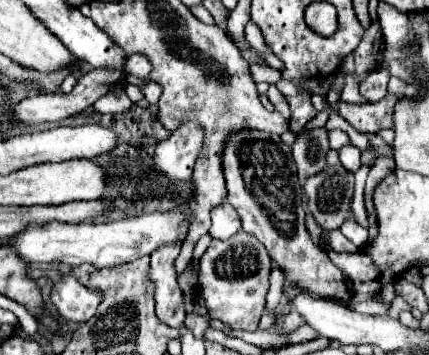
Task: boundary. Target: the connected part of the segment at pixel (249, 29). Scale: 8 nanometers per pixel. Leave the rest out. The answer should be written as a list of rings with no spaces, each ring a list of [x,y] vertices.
[[[252,20],[246,24],[244,34],[246,34],[246,42],[248,42],[254,50],[258,50],[258,52],[270,52],[270,48],[262,42],[262,32],[258,30],[258,26],[256,26]]]

